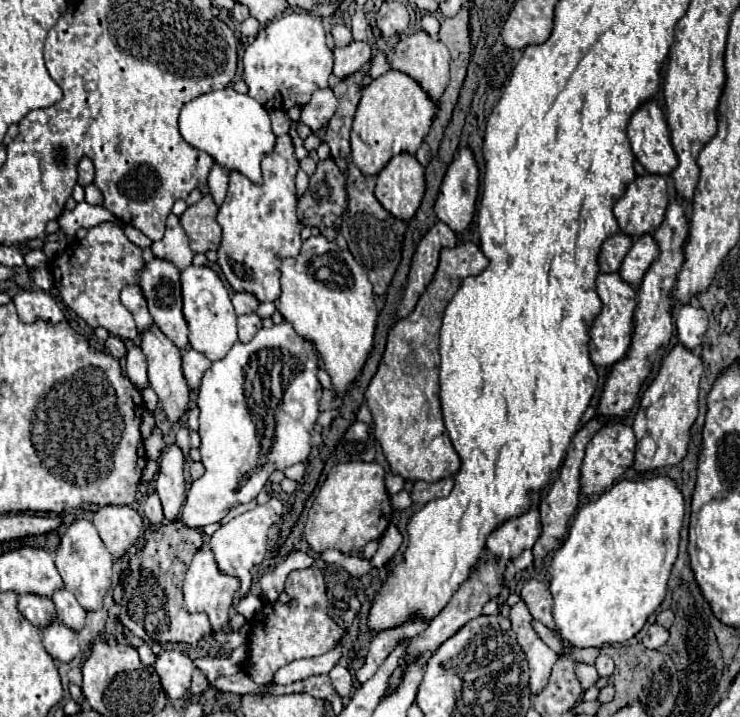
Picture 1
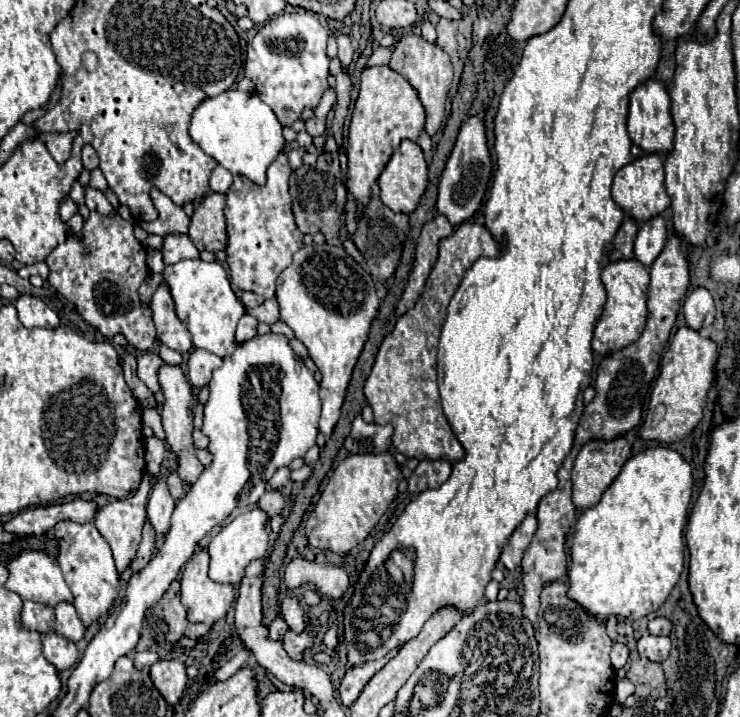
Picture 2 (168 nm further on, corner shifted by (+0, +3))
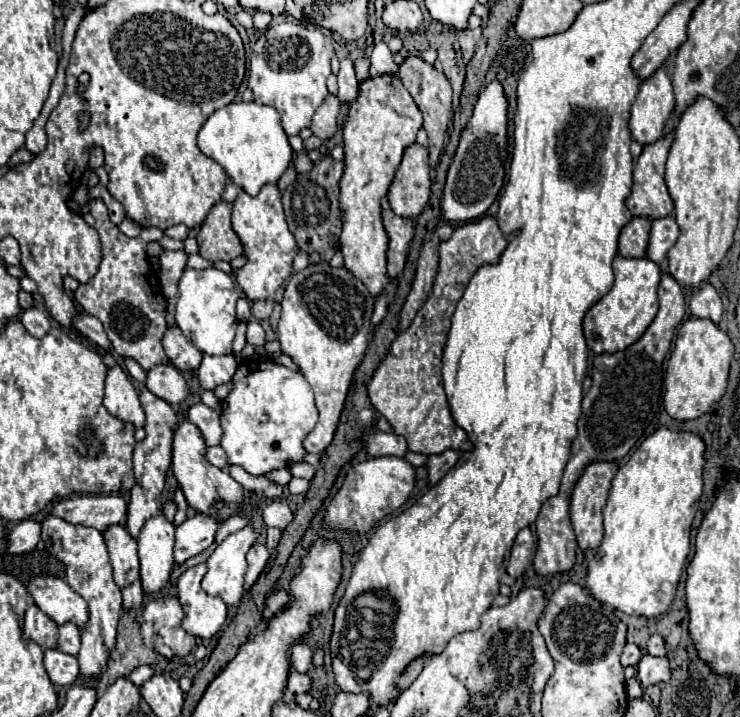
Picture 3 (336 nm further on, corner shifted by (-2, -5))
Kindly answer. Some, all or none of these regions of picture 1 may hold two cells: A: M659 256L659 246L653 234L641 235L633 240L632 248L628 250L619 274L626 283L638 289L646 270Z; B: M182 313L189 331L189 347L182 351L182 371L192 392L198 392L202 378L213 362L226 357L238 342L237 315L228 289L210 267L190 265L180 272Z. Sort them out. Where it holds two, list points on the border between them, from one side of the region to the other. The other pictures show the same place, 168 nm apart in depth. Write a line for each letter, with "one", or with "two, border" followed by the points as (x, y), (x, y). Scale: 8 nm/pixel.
A: one
B: two, border (189, 347), (203, 353), (212, 362)

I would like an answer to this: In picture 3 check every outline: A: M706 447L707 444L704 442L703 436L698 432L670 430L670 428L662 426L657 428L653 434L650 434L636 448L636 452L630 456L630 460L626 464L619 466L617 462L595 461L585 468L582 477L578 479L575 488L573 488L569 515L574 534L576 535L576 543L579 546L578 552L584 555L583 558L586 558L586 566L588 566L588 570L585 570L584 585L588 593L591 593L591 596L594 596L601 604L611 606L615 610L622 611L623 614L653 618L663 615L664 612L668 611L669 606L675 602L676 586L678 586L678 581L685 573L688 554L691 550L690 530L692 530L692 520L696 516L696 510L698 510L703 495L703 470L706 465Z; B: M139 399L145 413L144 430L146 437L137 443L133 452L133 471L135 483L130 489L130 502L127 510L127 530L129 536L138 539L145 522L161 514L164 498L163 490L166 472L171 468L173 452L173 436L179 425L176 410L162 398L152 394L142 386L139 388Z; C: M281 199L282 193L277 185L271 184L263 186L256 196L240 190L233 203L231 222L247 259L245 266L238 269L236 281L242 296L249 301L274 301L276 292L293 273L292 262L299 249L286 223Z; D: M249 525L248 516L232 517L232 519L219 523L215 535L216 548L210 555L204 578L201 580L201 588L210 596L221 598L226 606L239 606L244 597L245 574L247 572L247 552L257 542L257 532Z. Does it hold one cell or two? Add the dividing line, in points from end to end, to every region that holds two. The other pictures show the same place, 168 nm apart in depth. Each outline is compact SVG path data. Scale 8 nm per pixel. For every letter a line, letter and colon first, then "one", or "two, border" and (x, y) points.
A: two, border (619, 466), (602, 508), (603, 537), (600, 545), (595, 552), (588, 550), (583, 554)
B: one
C: one
D: two, border (248, 525), (234, 533), (230, 533), (216, 545)

